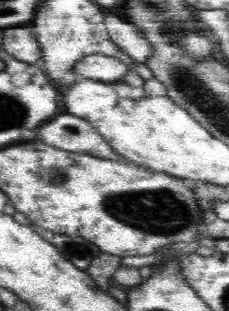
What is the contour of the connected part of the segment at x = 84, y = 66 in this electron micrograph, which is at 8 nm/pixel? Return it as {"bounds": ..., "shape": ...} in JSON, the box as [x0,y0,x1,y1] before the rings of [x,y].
{"bounds":[72,53,130,82],"shape":[[[102,53],[86,55],[72,65],[74,65],[72,73],[76,73],[79,77],[104,80],[104,82],[121,82],[122,77],[130,68],[118,58]]]}

